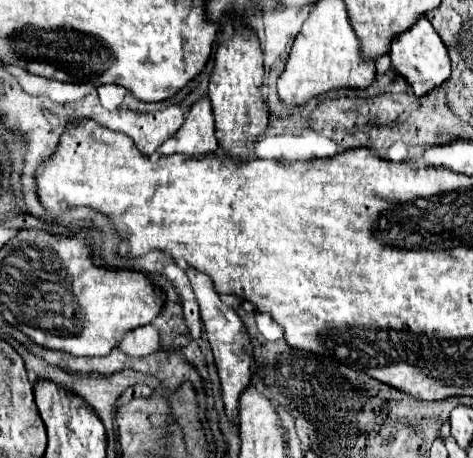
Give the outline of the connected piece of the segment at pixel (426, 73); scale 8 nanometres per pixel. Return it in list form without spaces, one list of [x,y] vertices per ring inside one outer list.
[[[421,17],[413,27],[409,27],[407,31],[403,31],[391,39],[389,57],[391,57],[393,69],[401,77],[405,77],[405,81],[411,85],[411,89],[417,97],[439,87],[451,75],[451,63],[449,63],[447,49],[443,45],[441,37],[437,35],[437,31],[433,29],[433,25],[425,17]]]

